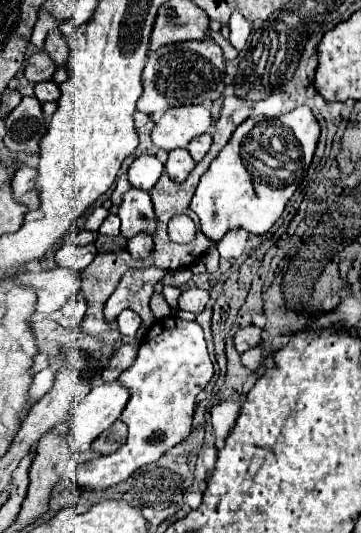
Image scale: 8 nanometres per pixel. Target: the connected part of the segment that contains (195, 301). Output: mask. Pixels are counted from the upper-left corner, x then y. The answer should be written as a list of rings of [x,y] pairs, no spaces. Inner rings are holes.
[[[196,287],[182,291],[182,295],[178,299],[178,307],[182,311],[190,311],[190,313],[196,313],[196,315],[204,311],[206,303],[208,303],[208,291],[196,289]]]

